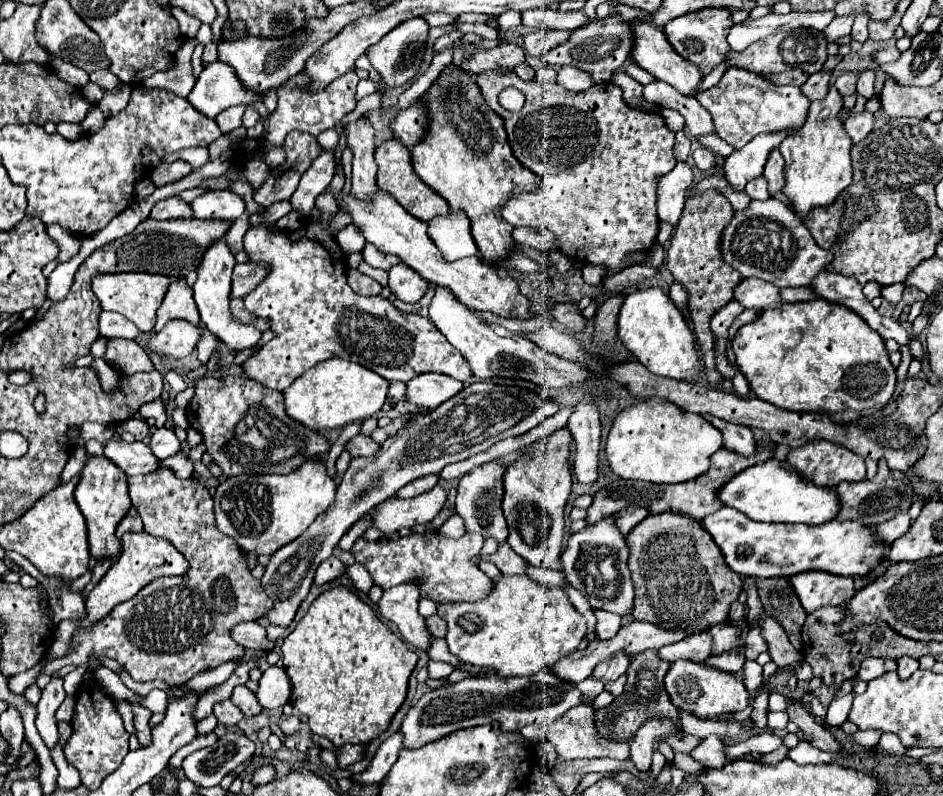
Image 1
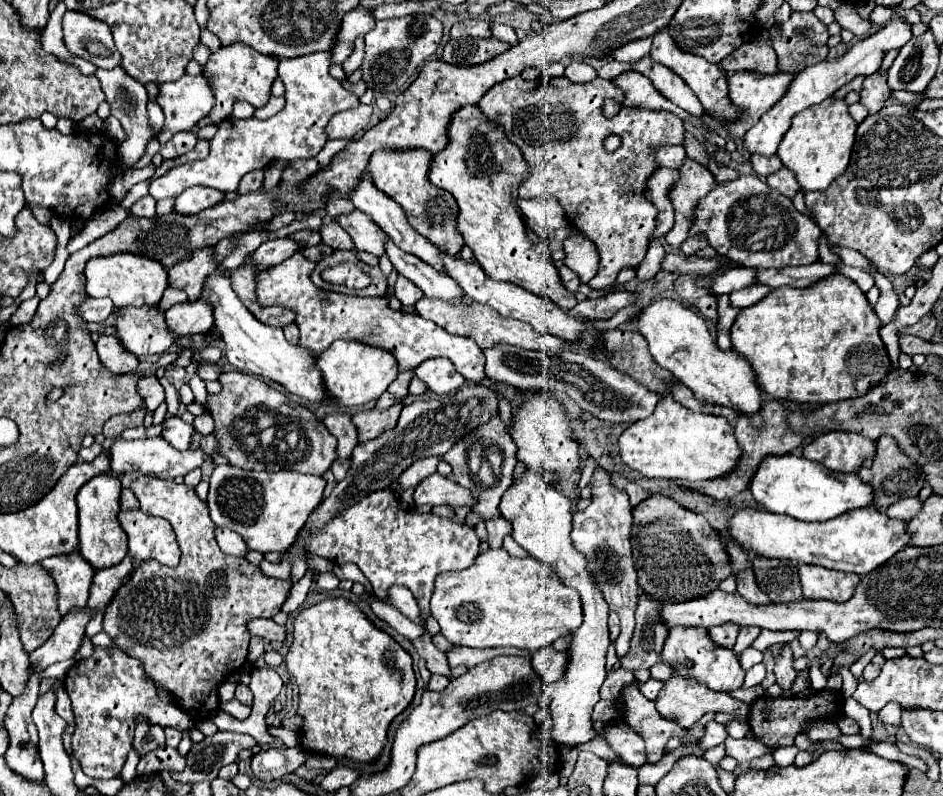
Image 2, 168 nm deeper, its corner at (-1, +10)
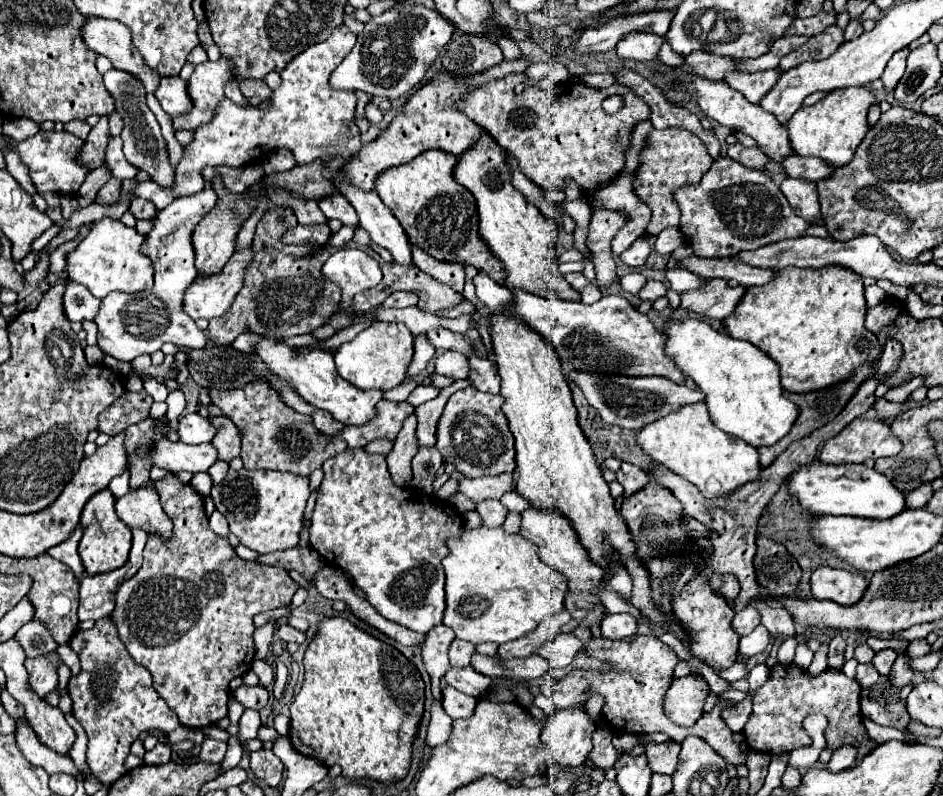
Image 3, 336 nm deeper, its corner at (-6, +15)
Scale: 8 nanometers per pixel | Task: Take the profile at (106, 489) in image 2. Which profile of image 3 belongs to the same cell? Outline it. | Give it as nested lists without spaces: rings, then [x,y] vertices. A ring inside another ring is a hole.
[[[110,490],[98,492],[96,496],[92,496],[92,500],[88,500],[88,504],[84,506],[80,522],[82,522],[82,528],[84,528],[84,536],[80,540],[78,554],[80,554],[80,560],[82,560],[84,572],[88,576],[104,574],[104,572],[116,570],[116,568],[126,564],[128,552],[130,552],[130,542],[132,542],[132,532],[116,516],[116,512],[114,512],[114,496],[110,494]]]

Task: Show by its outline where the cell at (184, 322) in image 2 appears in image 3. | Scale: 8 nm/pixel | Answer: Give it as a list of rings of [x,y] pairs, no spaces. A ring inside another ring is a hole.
[[[242,248],[232,254],[228,264],[210,276],[198,276],[186,292],[184,312],[198,318],[216,318],[222,316],[230,306],[236,294],[244,284],[244,274],[248,264],[252,262],[252,248]]]

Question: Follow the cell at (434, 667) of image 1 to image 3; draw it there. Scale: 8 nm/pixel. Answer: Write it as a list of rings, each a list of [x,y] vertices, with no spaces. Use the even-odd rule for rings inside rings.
[[[446,686],[442,694],[444,694],[442,706],[450,718],[458,720],[458,718],[470,718],[472,716],[474,706],[476,706],[476,700],[472,696],[466,696],[452,686]]]

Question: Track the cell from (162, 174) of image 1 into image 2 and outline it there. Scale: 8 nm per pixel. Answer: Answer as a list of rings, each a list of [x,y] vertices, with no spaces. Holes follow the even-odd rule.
[[[147,179],[146,181],[137,183],[134,185],[127,195],[122,199],[120,205],[125,209],[129,210],[131,206],[139,200],[141,197],[148,195],[149,185],[151,183],[151,179]]]

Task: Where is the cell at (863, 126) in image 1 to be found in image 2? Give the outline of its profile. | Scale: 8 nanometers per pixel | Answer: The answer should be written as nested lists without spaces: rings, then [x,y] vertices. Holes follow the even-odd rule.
[[[873,73],[865,79],[863,83],[863,89],[859,91],[861,99],[859,103],[867,107],[869,115],[881,111],[885,107],[885,101],[889,97],[889,87],[887,87],[887,77],[885,75],[879,75],[879,73]]]

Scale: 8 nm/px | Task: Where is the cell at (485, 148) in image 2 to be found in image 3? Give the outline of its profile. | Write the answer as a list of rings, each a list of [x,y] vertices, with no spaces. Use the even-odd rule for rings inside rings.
[[[486,134],[476,142],[476,148],[460,156],[454,168],[454,178],[476,198],[482,240],[490,246],[492,254],[502,260],[508,286],[554,300],[580,300],[580,292],[576,292],[558,272],[558,224],[548,220],[522,196],[520,190],[510,184],[510,170],[504,156],[506,150],[502,150],[494,138]]]

